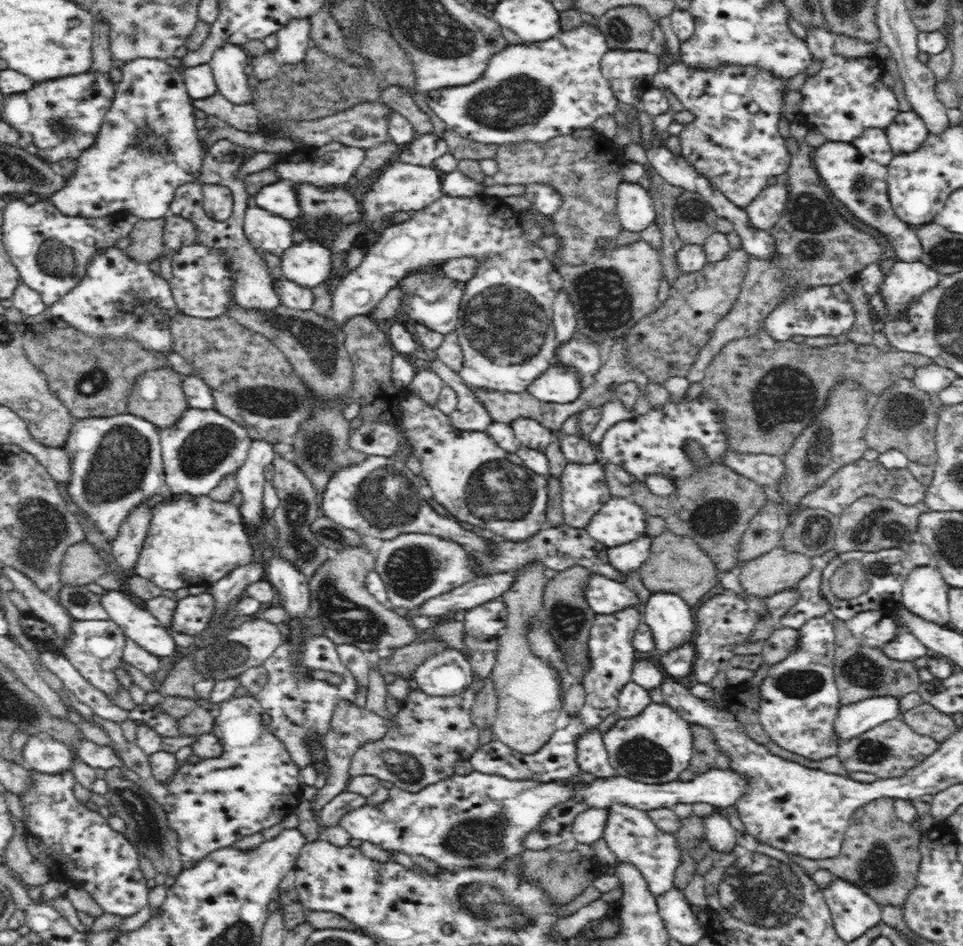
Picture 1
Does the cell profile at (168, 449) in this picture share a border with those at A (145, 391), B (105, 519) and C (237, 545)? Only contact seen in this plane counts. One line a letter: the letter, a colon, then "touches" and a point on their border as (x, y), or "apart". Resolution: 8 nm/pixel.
A: touches (176, 421)
B: touches (163, 462)
C: touches (189, 494)

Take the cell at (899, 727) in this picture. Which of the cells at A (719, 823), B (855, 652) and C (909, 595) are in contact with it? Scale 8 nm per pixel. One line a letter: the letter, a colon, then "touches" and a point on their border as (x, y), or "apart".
A: apart
B: apart
C: apart

